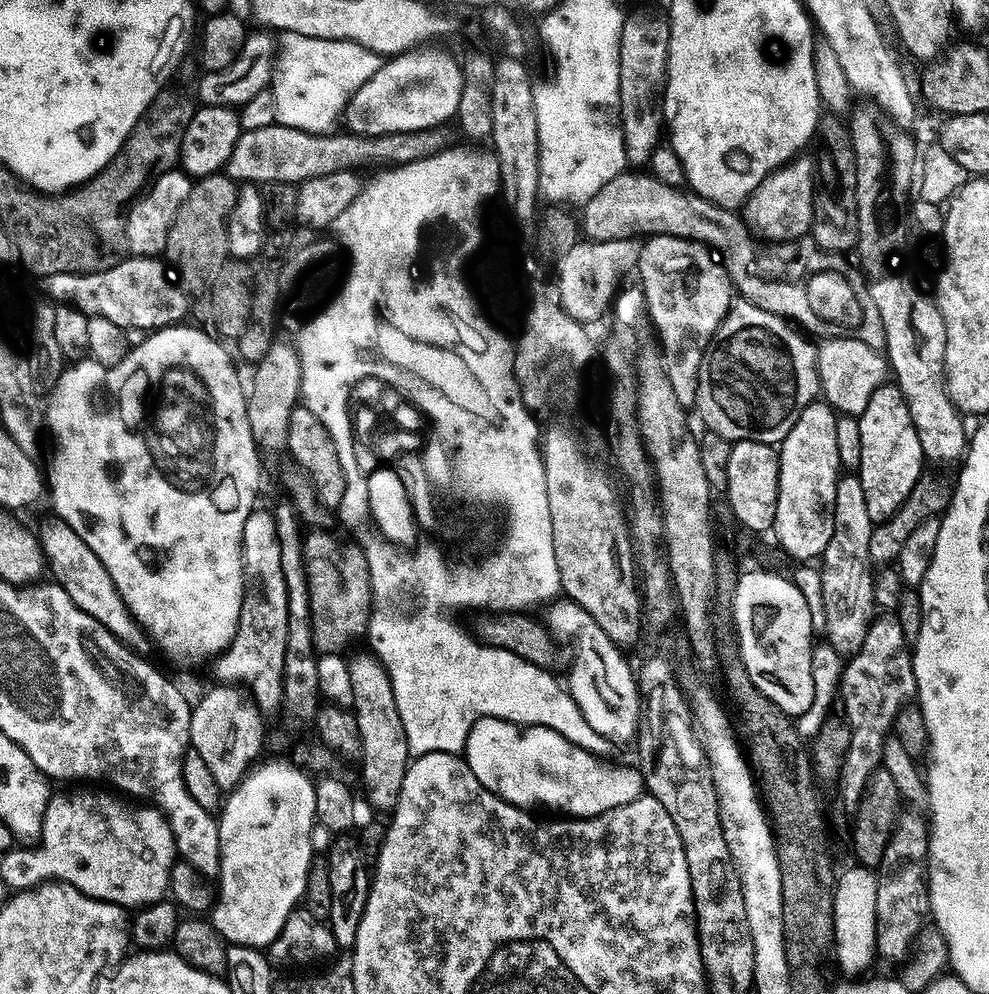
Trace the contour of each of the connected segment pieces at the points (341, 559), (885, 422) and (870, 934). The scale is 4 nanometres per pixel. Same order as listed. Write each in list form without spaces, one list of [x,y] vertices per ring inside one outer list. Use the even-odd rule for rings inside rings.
[[[312,530],[302,540],[312,642],[317,653],[344,654],[355,640],[363,641],[368,634],[372,612],[370,566],[359,543],[351,544],[330,532],[316,531],[320,530]]]
[[[895,382],[878,385],[874,394],[870,394],[870,402],[866,402],[866,410],[862,410],[858,419],[862,430],[862,458],[858,469],[860,485],[862,494],[866,494],[866,511],[874,522],[879,522],[890,518],[894,510],[898,510],[898,506],[906,502],[910,490],[914,490],[918,478],[925,471],[926,457],[922,450],[922,442],[918,442],[916,427],[906,406],[906,398]]]
[[[855,866],[839,873],[834,894],[834,960],[840,963],[845,977],[860,978],[878,960],[876,950],[876,911],[878,882],[871,868]]]

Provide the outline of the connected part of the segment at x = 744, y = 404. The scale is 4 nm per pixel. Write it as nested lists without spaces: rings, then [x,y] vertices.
[[[751,302],[733,303],[726,318],[712,335],[700,363],[694,408],[700,411],[704,419],[703,427],[733,442],[757,440],[779,445],[786,434],[790,434],[794,422],[798,422],[798,414],[802,414],[802,410],[806,410],[806,406],[821,395],[820,375],[816,369],[817,345],[811,344],[803,335],[807,336],[775,311],[759,308]]]

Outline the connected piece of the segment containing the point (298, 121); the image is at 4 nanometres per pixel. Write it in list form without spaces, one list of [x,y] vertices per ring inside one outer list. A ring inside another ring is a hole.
[[[285,31],[279,37],[278,51],[274,56],[274,79],[270,85],[276,103],[276,119],[279,123],[303,132],[331,133],[335,129],[332,127],[335,126],[336,119],[339,121],[343,117],[345,108],[352,101],[352,95],[375,74],[377,61],[365,55],[366,49],[360,44],[351,45],[350,49],[356,56],[347,56],[344,52],[316,52],[316,48],[324,48],[325,44],[326,41],[322,38],[306,37],[305,34],[294,32]]]

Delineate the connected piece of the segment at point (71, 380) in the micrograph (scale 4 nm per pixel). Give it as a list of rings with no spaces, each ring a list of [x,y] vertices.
[[[173,326],[155,329],[140,345],[133,347],[128,356],[118,366],[102,366],[91,358],[73,363],[56,377],[51,389],[52,398],[46,410],[46,428],[56,439],[56,453],[52,456],[52,480],[50,476],[50,496],[52,492],[52,508],[59,519],[65,520],[98,554],[102,566],[106,566],[106,574],[114,582],[122,602],[130,610],[130,614],[140,627],[144,629],[149,641],[157,644],[170,659],[180,666],[200,664],[203,660],[211,661],[220,656],[236,633],[239,612],[242,610],[245,574],[243,566],[243,527],[247,516],[257,507],[256,491],[260,488],[260,455],[250,418],[248,417],[248,396],[246,384],[240,381],[236,368],[232,365],[232,356],[223,348],[215,335],[207,336],[200,328],[184,328]]]

